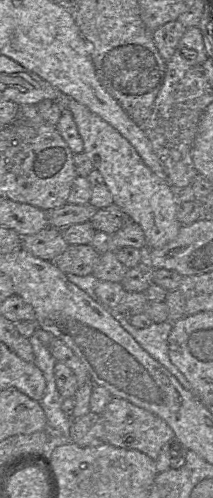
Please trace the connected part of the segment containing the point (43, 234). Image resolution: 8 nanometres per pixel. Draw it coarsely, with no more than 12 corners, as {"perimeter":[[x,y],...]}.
{"perimeter":[[48,227],[22,237],[21,248],[46,261],[69,244]]}

